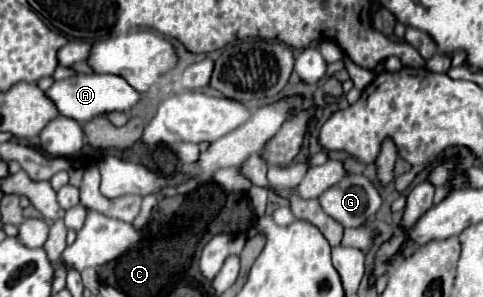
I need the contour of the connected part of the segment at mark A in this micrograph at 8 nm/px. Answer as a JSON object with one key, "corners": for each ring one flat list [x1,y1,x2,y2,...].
{"corners":[[94,73,74,75,74,77,68,77,68,79,56,81,46,91,46,95,56,103,60,115,72,117,80,123,84,123,84,121,88,121,96,115,108,113,108,111,128,111,140,99,140,93,134,91,134,87,130,87,130,83,126,83,126,79,122,79,120,75,94,75]]}

